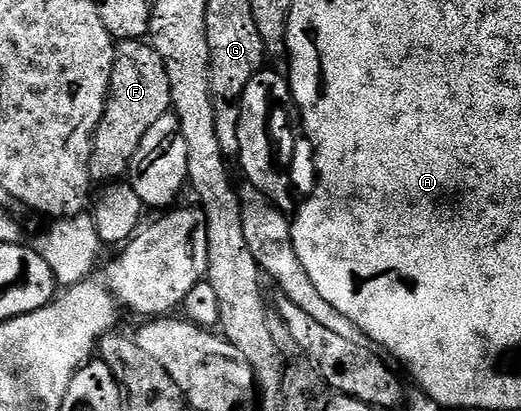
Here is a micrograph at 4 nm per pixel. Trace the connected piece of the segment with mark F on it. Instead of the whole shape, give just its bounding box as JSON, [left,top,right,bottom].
[90,40,171,183]

